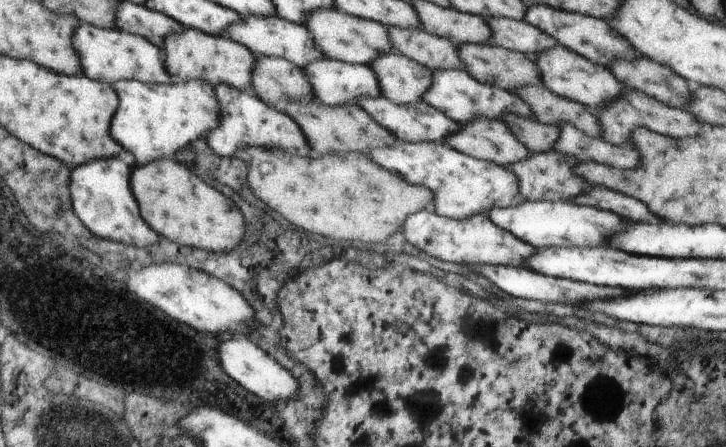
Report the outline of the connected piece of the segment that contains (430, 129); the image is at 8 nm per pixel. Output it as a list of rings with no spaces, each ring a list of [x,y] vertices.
[[[379,95],[378,97],[362,97],[357,105],[361,107],[378,125],[381,125],[387,132],[393,134],[397,141],[425,142],[433,141],[442,143],[461,129],[460,124],[446,116],[432,105],[423,101],[409,104],[397,104],[388,98]]]

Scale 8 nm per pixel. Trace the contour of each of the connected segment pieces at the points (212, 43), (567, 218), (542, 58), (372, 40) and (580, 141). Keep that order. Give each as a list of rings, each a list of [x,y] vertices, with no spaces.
[[[190,27],[168,36],[162,48],[168,73],[176,80],[201,79],[210,82],[215,88],[222,84],[232,85],[238,89],[252,88],[256,58],[245,45],[232,41],[227,36],[212,35]]]
[[[526,201],[513,207],[494,206],[486,216],[499,228],[518,237],[536,249],[541,247],[608,247],[605,241],[612,233],[627,227],[617,213],[570,201]]]
[[[561,45],[549,47],[546,51],[536,54],[533,59],[540,72],[542,86],[552,93],[556,93],[557,96],[577,101],[592,110],[615,99],[619,100],[619,96],[626,91],[626,88],[613,76],[608,67],[595,64],[582,57],[580,53],[573,52]]]
[[[334,7],[313,11],[304,24],[315,46],[328,59],[368,65],[383,53],[394,51],[389,42],[388,28],[374,20],[362,19]]]
[[[558,124],[560,135],[553,150],[578,158],[578,161],[597,161],[618,169],[634,168],[638,164],[638,152],[630,143],[614,145],[599,137],[588,137],[572,124]]]

